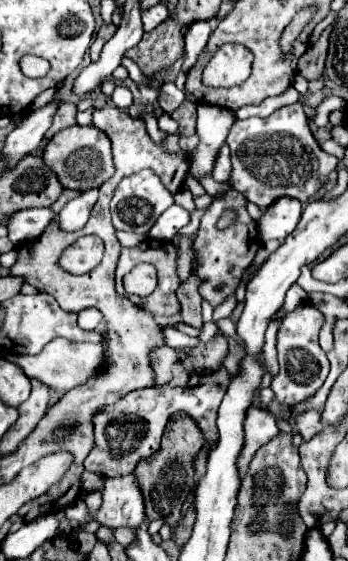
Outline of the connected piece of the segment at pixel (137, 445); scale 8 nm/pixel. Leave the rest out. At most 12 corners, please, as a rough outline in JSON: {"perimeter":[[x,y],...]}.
{"perimeter":[[237,374],[129,392],[93,418],[85,470],[131,474],[159,450],[169,418],[219,440],[217,408]]}

